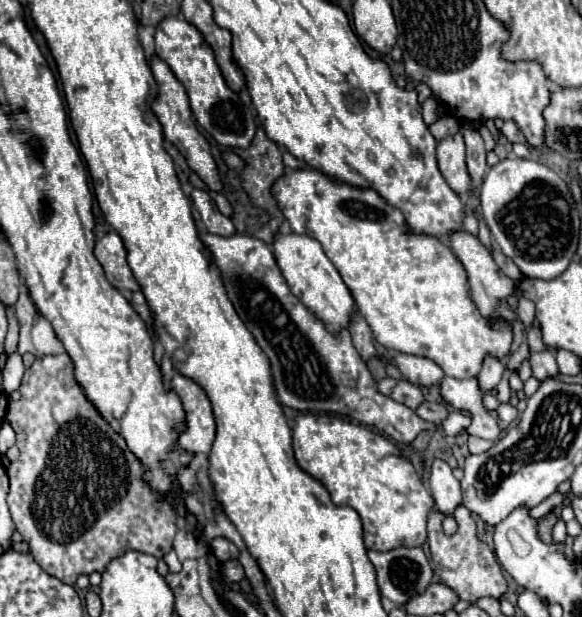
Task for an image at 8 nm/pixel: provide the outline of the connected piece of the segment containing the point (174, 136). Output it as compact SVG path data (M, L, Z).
M153 58L153 60L149 62L149 66L151 66L153 76L155 76L157 84L159 84L159 96L157 96L157 100L153 102L153 110L155 110L155 114L157 114L157 118L159 118L159 122L161 122L161 126L163 126L165 138L167 138L171 144L177 146L177 150L185 156L189 168L205 182L205 186L207 186L209 190L219 192L219 190L223 188L223 184L221 184L221 180L219 180L217 164L215 164L215 158L213 158L213 154L211 154L209 142L205 140L205 136L203 136L203 134L197 130L197 126L195 126L195 120L193 120L193 114L191 114L191 108L189 108L189 98L187 98L185 88L183 88L181 82L173 76L173 72L169 70L169 66L167 66L163 60Z

